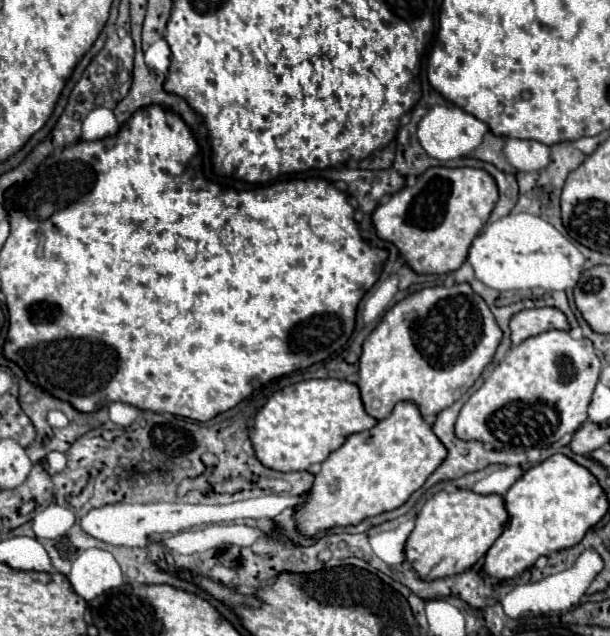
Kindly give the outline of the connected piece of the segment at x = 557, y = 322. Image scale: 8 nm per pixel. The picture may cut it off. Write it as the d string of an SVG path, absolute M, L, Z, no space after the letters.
M540 307L516 313L516 317L512 317L510 321L510 329L512 329L512 345L520 345L528 337L536 337L550 329L570 331L570 323L560 309Z

